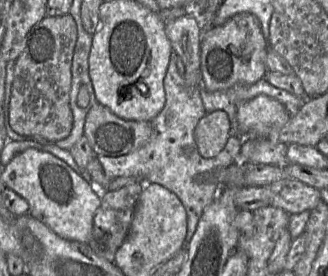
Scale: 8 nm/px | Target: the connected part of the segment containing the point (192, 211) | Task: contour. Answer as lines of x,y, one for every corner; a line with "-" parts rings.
174,50
164,78
166,103
157,117
151,121
150,139
140,148
122,156
96,155
105,175
111,180
120,177
135,177
140,183
159,184
173,192
181,200
187,213
186,244
193,238
204,210
218,196
220,186
215,182
200,181
202,175
226,167
239,160
242,145
240,136
231,135
225,148
215,158
206,159
199,153
194,131
198,122
206,115
200,87
190,87
176,66

